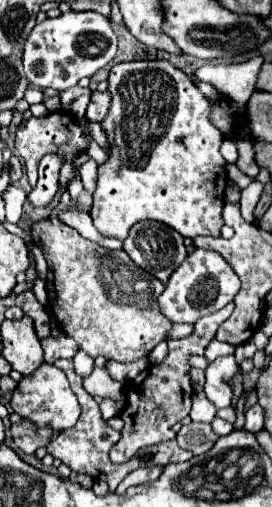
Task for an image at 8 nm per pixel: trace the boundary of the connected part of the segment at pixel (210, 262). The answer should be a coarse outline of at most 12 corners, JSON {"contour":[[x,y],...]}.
{"contour":[[193,249],[159,307],[195,325],[231,303],[239,277],[215,251]]}

